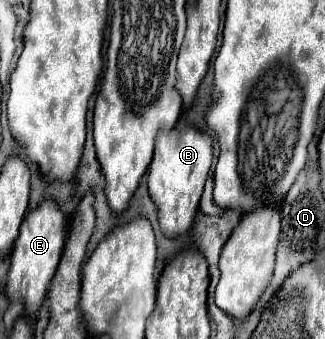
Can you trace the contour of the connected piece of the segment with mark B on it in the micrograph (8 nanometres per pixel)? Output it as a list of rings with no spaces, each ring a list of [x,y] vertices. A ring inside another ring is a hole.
[[[178,122],[172,130],[162,130],[156,136],[156,150],[152,166],[148,168],[148,190],[158,206],[158,220],[162,232],[172,238],[188,232],[192,226],[204,182],[208,178],[212,162],[212,140],[210,136],[198,132],[186,122]]]

